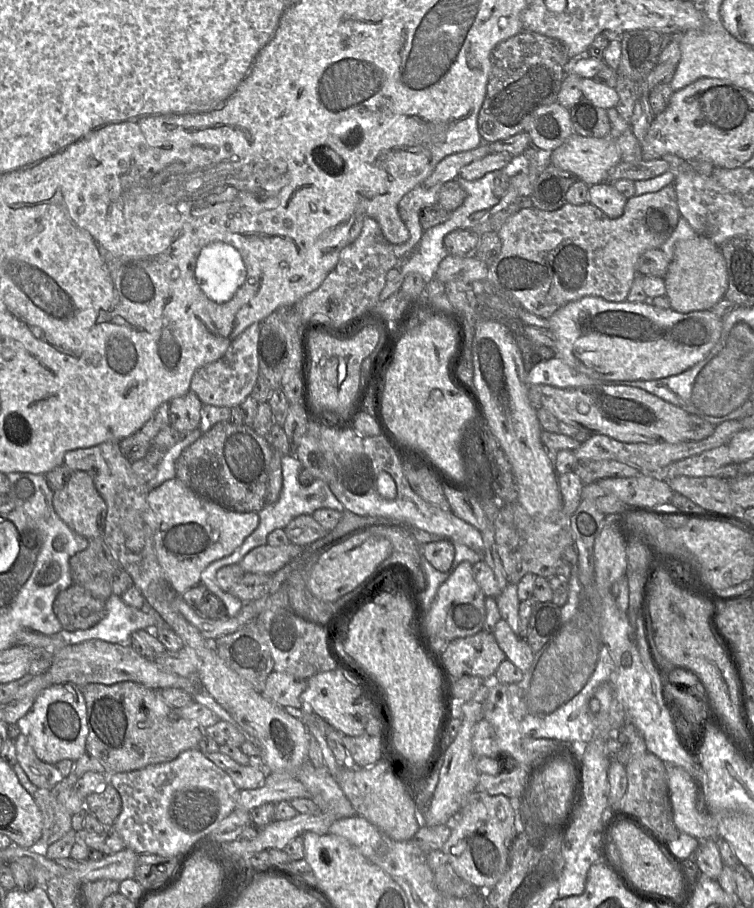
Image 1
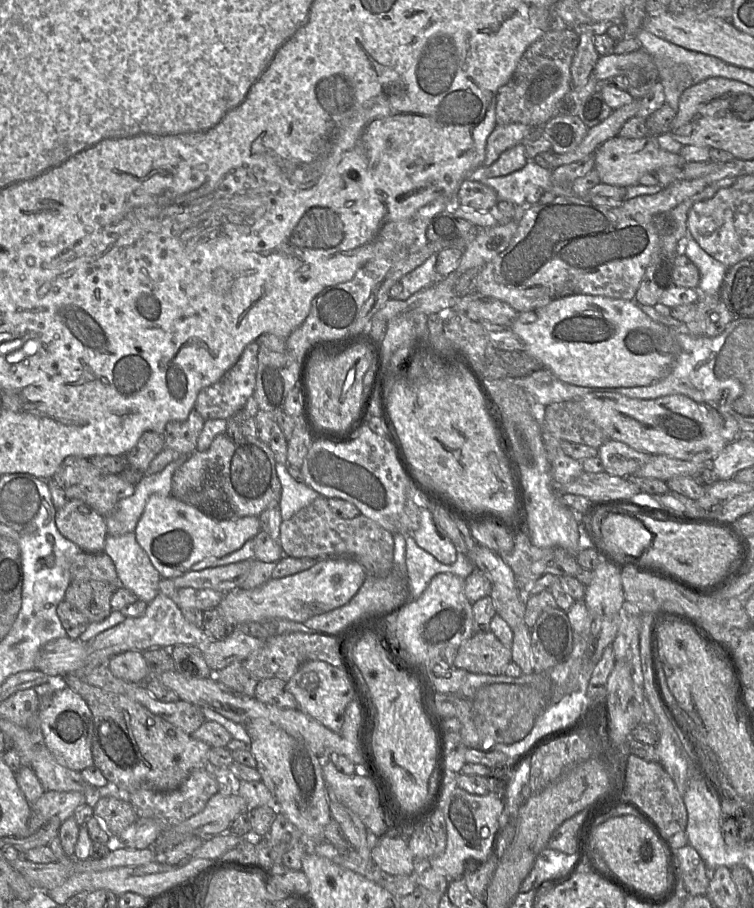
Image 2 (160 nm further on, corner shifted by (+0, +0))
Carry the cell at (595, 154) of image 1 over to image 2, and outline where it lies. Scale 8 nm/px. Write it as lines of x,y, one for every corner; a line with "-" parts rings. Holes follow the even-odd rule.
617,135
602,143
594,154
594,170
601,183
625,188
639,184
639,179
645,173
654,173
663,167
681,167
687,163
679,153
661,149
656,144
655,137
650,135
643,139
629,139

